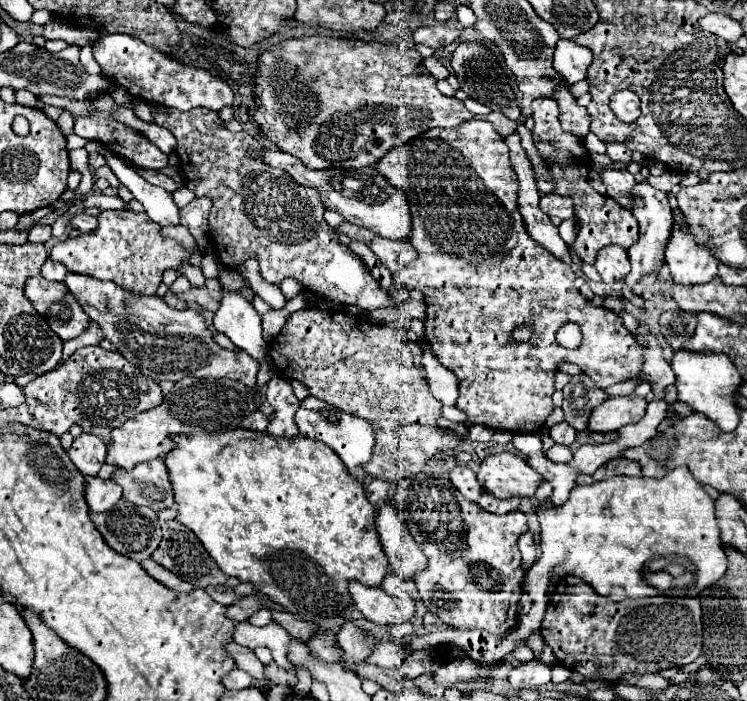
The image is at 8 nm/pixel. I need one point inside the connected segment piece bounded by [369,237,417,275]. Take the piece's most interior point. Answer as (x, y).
(395, 254)

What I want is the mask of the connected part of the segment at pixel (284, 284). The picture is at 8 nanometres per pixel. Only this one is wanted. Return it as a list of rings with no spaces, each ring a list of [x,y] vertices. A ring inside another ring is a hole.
[[[287,278],[280,283],[280,288],[287,300],[292,299],[298,293],[303,291],[303,286],[293,278]]]

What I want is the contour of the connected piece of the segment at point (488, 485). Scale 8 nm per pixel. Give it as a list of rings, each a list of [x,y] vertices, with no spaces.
[[[509,451],[487,455],[479,467],[477,479],[487,493],[499,499],[521,495],[531,497],[543,481],[543,477],[521,455]]]

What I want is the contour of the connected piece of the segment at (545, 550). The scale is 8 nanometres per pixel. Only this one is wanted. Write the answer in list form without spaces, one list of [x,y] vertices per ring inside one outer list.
[[[675,467],[673,471],[669,471],[663,479],[655,479],[655,477],[611,477],[609,481],[599,481],[599,483],[591,483],[591,485],[575,485],[573,489],[571,489],[571,495],[569,495],[569,499],[567,499],[567,503],[563,503],[563,505],[541,505],[541,507],[537,507],[537,517],[539,517],[539,525],[541,525],[541,557],[527,569],[527,575],[525,575],[525,593],[529,593],[529,597],[533,599],[533,605],[531,607],[531,611],[529,613],[525,613],[519,616],[519,620],[517,623],[517,627],[513,627],[513,629],[509,629],[507,631],[507,635],[505,637],[493,637],[493,635],[487,633],[483,630],[469,630],[469,631],[453,631],[451,629],[446,629],[444,631],[437,631],[434,633],[430,633],[428,635],[424,635],[421,637],[414,637],[411,642],[406,647],[406,651],[411,654],[414,651],[425,650],[432,647],[435,647],[439,644],[445,643],[454,643],[460,647],[462,647],[468,655],[484,665],[491,665],[497,661],[497,659],[503,659],[507,653],[511,653],[521,641],[525,641],[535,629],[539,629],[539,625],[541,625],[545,611],[548,605],[548,597],[545,597],[545,593],[547,593],[547,583],[549,583],[549,579],[551,577],[565,577],[565,575],[575,575],[575,577],[579,577],[579,579],[583,579],[585,583],[589,583],[591,587],[593,587],[593,591],[597,591],[601,597],[607,597],[609,601],[623,601],[623,599],[631,599],[631,597],[649,597],[649,595],[655,595],[657,591],[655,591],[655,587],[651,587],[647,581],[645,581],[645,577],[643,577],[643,565],[647,563],[647,561],[651,561],[651,559],[655,559],[655,557],[663,557],[663,555],[683,555],[683,557],[687,557],[687,559],[691,559],[693,563],[695,563],[696,567],[696,588],[698,591],[701,589],[705,589],[705,587],[709,587],[709,585],[713,585],[717,579],[721,579],[723,577],[723,573],[725,573],[725,569],[727,569],[727,559],[725,559],[725,551],[723,551],[723,543],[721,543],[721,537],[719,537],[719,527],[717,527],[717,521],[715,521],[715,505],[713,505],[713,499],[703,491],[703,487],[695,481],[695,477],[691,475],[691,471],[687,469],[687,467]]]

